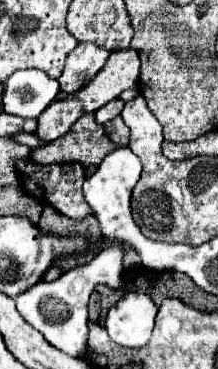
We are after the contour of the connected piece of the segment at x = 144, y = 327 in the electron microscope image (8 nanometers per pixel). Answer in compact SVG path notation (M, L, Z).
M141 291L127 293L121 301L117 301L117 305L109 309L107 333L123 347L141 349L151 339L155 315L157 307L149 295Z

